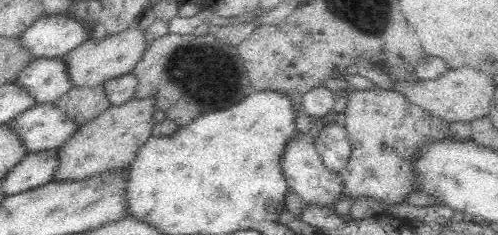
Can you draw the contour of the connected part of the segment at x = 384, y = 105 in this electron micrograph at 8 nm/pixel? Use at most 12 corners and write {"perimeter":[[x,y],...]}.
{"perimeter":[[352,86],[345,194],[401,204],[417,150],[449,124],[402,94]]}

